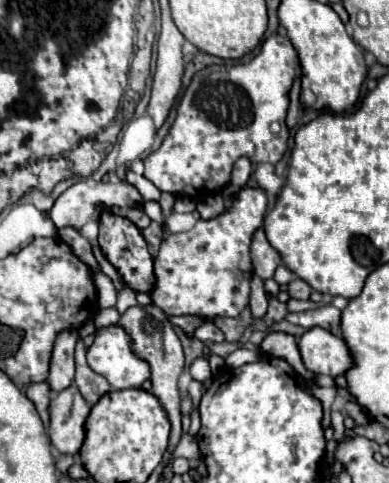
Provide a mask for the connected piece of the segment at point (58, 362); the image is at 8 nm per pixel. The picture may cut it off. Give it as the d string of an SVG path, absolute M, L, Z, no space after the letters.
M75 329L63 331L55 339L55 349L53 349L53 357L51 357L51 369L49 369L47 383L57 393L67 389L73 383L73 377L75 377L73 353L75 353L77 339L79 339L79 335Z

